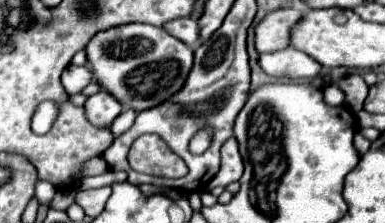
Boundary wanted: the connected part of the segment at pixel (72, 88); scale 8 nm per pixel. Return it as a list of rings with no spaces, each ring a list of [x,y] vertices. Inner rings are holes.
[[[68,66],[62,72],[61,83],[68,94],[78,94],[82,92],[84,86],[88,86],[92,80],[92,74],[86,66]]]

